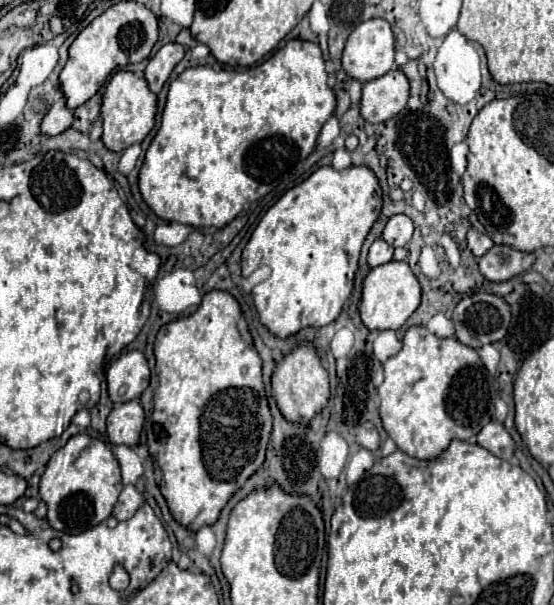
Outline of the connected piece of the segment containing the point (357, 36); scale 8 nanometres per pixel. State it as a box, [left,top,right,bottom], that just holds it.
[342,18,394,82]

